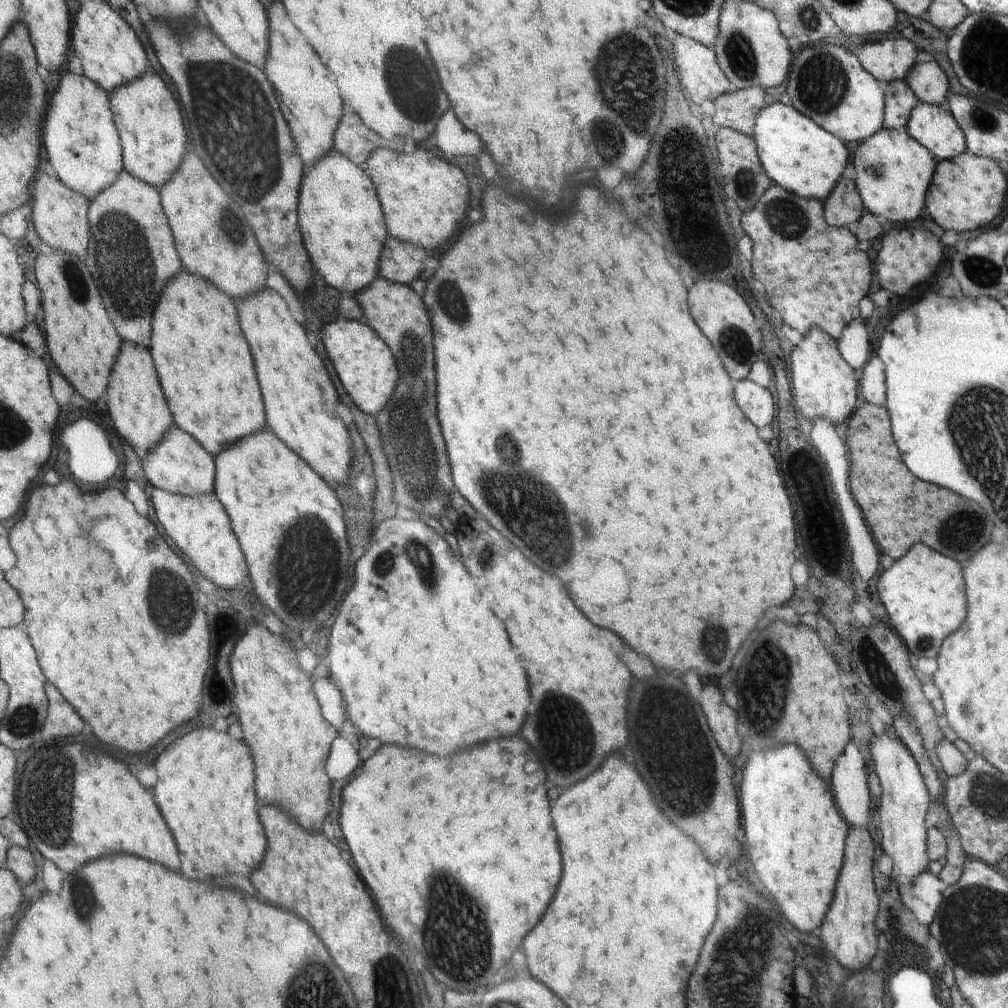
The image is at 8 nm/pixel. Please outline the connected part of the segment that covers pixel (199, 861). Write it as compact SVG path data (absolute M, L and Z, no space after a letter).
M198 728L180 740L176 740L158 758L158 784L156 796L180 848L202 872L202 878L220 876L222 872L240 874L250 878L252 870L262 862L266 852L264 828L256 812L254 794L254 762L244 742L234 740L228 732L216 732L216 728Z

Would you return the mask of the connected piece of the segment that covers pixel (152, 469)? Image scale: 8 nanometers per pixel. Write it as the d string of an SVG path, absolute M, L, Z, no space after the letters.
M176 424L170 430L168 436L147 454L147 458L142 461L144 470L148 479L154 487L163 488L168 492L178 493L181 495L206 495L213 492L216 480L216 458L212 455L209 449L205 449L202 443L187 430L184 430L180 425Z

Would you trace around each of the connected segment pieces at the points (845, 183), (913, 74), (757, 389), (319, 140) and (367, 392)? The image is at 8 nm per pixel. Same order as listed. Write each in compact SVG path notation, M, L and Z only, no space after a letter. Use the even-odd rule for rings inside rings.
M846 177L839 180L836 188L826 199L826 220L835 227L847 227L862 216L862 197L855 182Z
M934 60L918 63L905 76L904 81L916 93L920 102L940 105L948 94L948 78Z
M748 378L740 379L734 384L734 396L736 396L736 404L742 408L748 420L754 420L756 428L764 428L772 424L776 408L766 387Z
M282 2L268 4L266 12L270 12L270 64L266 64L264 72L270 76L274 88L278 88L282 112L286 112L286 120L290 120L290 130L294 132L298 154L308 168L314 166L320 158L330 156L326 152L332 150L334 144L332 136L342 116L342 98L338 94L334 76L326 70L318 54L292 24Z
M338 316L338 320L331 323L326 323L322 328L322 342L324 343L327 354L334 365L334 368L342 382L346 392L358 406L362 412L368 414L378 414L383 408L384 404L392 396L398 379L400 378L400 369L394 360L392 351L388 348L385 340L374 332L368 324L362 324L357 320L348 320L342 316Z

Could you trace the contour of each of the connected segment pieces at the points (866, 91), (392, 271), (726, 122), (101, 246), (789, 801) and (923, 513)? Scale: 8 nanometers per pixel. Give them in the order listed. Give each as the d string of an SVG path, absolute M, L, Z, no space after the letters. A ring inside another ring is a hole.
M822 43L804 47L792 64L786 88L798 112L847 143L870 139L884 128L885 94L881 82L860 66L858 56L842 46Z
M390 238L390 248L382 258L382 278L400 284L411 284L422 270L426 258L424 248L412 244L402 244L396 238Z
M760 85L747 89L738 89L714 100L715 112L712 125L717 128L728 127L753 136L756 118L765 108L766 92Z
M125 168L114 186L91 201L89 215L93 236L88 264L102 288L106 306L112 306L110 316L114 324L118 324L118 332L122 332L124 338L150 346L152 320L162 292L166 284L184 268L161 190L146 184Z
M796 744L754 750L742 774L742 816L752 866L794 928L812 932L824 920L834 898L848 824L838 814L824 782Z
M862 400L857 412L853 412L846 430L847 451L850 456L850 492L863 510L865 522L873 535L873 539L881 554L887 554L894 560L909 552L914 543L924 543L931 549L941 552L954 560L968 562L976 555L980 548L990 540L992 532L992 520L986 516L986 512L974 504L972 500L960 496L947 488L940 488L934 484L924 484L902 460L897 441L894 440L892 420L888 408Z

